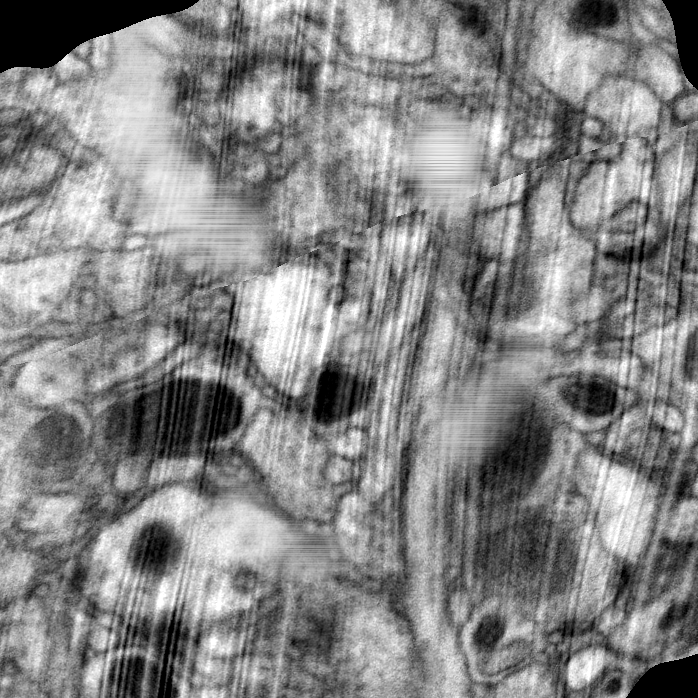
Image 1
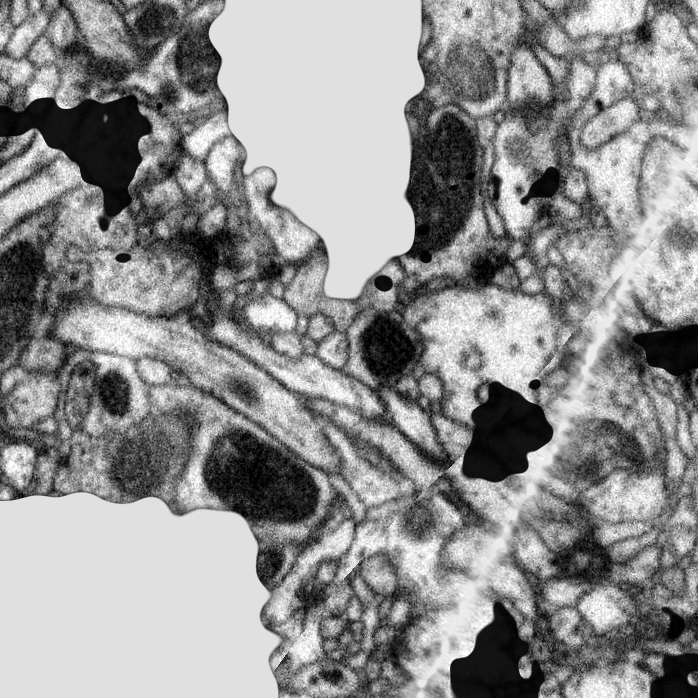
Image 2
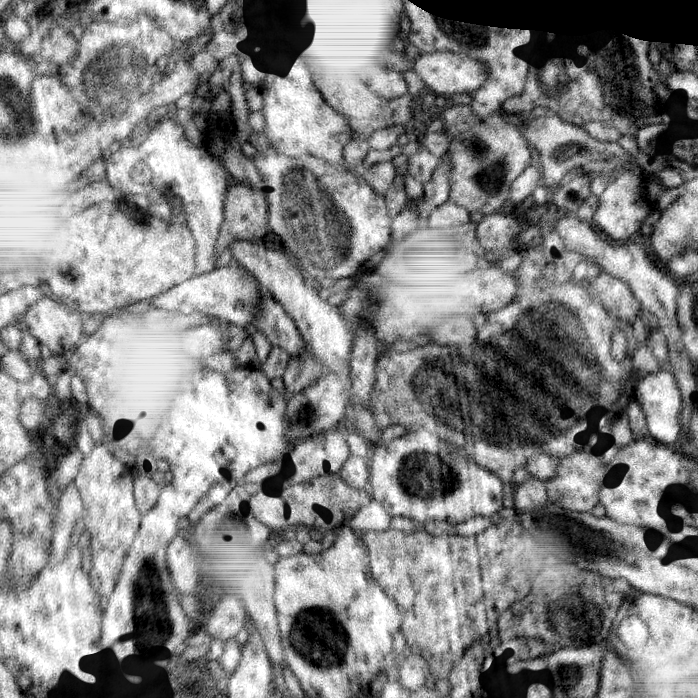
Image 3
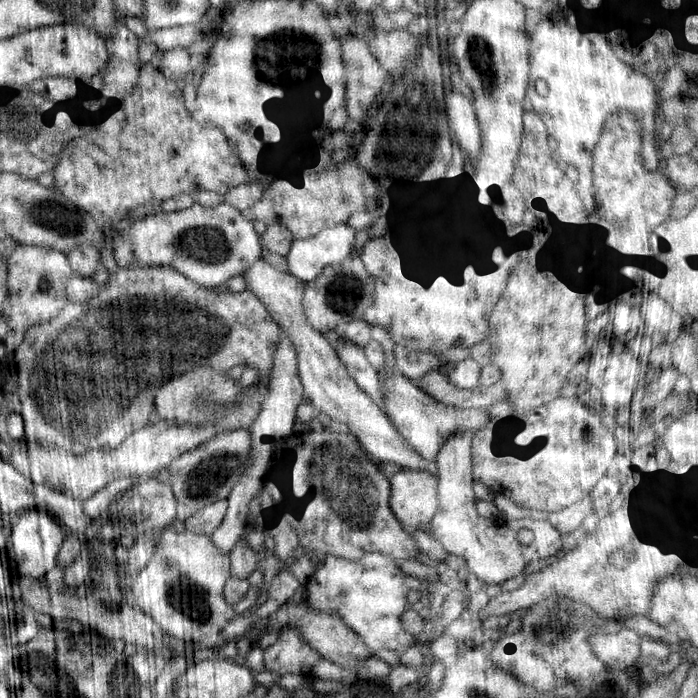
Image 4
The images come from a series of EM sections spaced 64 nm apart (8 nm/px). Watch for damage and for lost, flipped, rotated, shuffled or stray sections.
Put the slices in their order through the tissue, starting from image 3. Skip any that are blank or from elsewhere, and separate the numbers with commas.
3, 4, 1, 2

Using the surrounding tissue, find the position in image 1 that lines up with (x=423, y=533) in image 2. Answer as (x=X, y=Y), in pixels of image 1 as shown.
(x=517, y=287)

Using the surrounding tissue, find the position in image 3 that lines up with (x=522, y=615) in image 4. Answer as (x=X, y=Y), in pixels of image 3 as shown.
(x=146, y=80)

